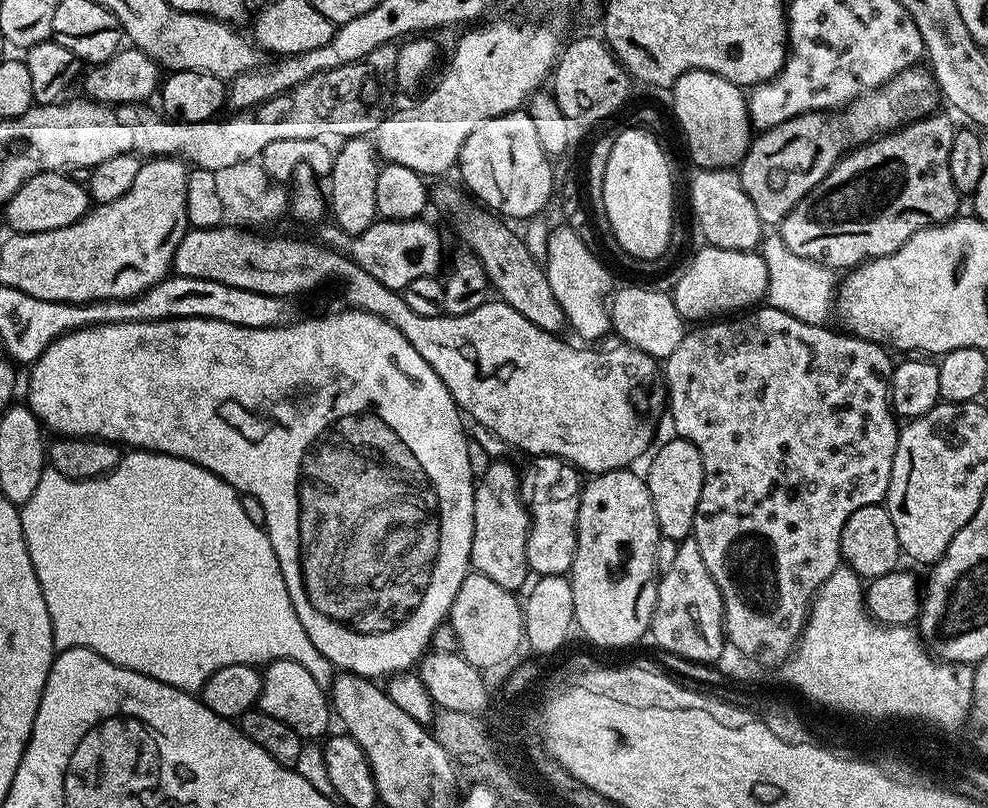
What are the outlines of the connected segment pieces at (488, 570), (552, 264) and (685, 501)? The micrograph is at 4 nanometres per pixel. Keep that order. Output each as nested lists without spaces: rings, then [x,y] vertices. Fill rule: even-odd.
[[[492,462],[484,472],[484,481],[476,484],[474,494],[474,538],[472,539],[471,567],[475,571],[486,574],[493,582],[498,582],[508,592],[519,593],[524,583],[530,580],[528,563],[526,562],[526,542],[528,541],[528,509],[520,499],[520,478],[517,469],[512,469],[504,462]]]
[[[556,226],[549,234],[547,260],[544,264],[550,290],[554,290],[558,306],[562,306],[567,327],[573,328],[584,342],[596,342],[592,340],[600,340],[612,332],[609,300],[614,283],[611,274],[604,269],[603,262],[591,251],[593,249],[590,245],[582,242],[574,229]]]
[[[671,439],[666,441],[656,453],[655,451],[651,453],[653,456],[648,464],[646,479],[654,506],[654,518],[658,522],[661,537],[681,541],[692,536],[694,518],[702,494],[704,467],[702,454],[698,454],[698,450],[689,440]]]

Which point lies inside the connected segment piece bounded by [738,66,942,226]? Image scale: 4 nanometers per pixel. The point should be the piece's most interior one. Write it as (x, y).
(781, 165)

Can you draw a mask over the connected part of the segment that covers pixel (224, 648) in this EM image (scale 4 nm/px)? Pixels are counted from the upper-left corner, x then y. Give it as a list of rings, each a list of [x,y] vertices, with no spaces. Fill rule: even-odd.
[[[128,450],[121,455],[114,470],[110,470],[105,476],[89,480],[71,480],[58,474],[58,470],[45,467],[42,478],[38,478],[38,487],[34,494],[30,494],[28,501],[20,508],[20,521],[34,574],[38,574],[38,582],[42,586],[42,598],[46,598],[46,610],[50,614],[52,637],[57,649],[89,648],[118,666],[129,668],[138,674],[146,674],[158,682],[193,694],[199,693],[204,683],[215,672],[222,670],[222,666],[264,666],[273,660],[304,662],[309,659],[308,654],[313,653],[310,634],[306,634],[302,622],[298,622],[294,602],[290,602],[290,590],[286,590],[280,563],[274,554],[274,546],[267,531],[261,525],[255,524],[250,514],[246,514],[241,493],[210,470],[186,458],[174,458],[161,452]]]

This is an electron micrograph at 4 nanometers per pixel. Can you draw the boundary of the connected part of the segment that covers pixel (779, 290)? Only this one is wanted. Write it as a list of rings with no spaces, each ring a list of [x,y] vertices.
[[[768,234],[762,240],[762,255],[766,262],[766,274],[768,275],[768,295],[767,303],[771,307],[788,312],[794,318],[798,318],[807,324],[824,324],[828,315],[833,315],[834,301],[838,291],[838,276],[831,268],[827,268],[824,264],[814,262],[810,258],[798,258],[798,254],[794,254],[794,250],[790,250],[790,246],[786,246],[786,242],[779,234]]]

